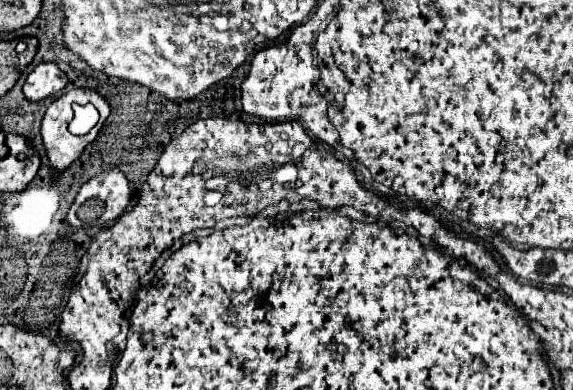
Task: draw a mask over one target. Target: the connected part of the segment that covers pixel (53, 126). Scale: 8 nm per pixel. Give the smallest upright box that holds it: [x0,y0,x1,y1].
[41,88,111,172]

